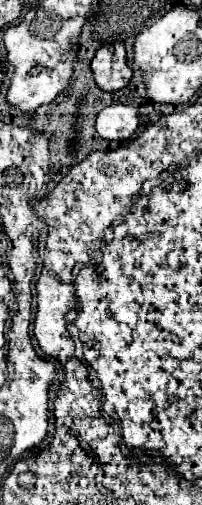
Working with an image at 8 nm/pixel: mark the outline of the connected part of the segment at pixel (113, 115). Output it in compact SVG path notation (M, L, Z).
M112 105L96 115L96 133L108 141L124 141L138 127L138 111L128 105Z

